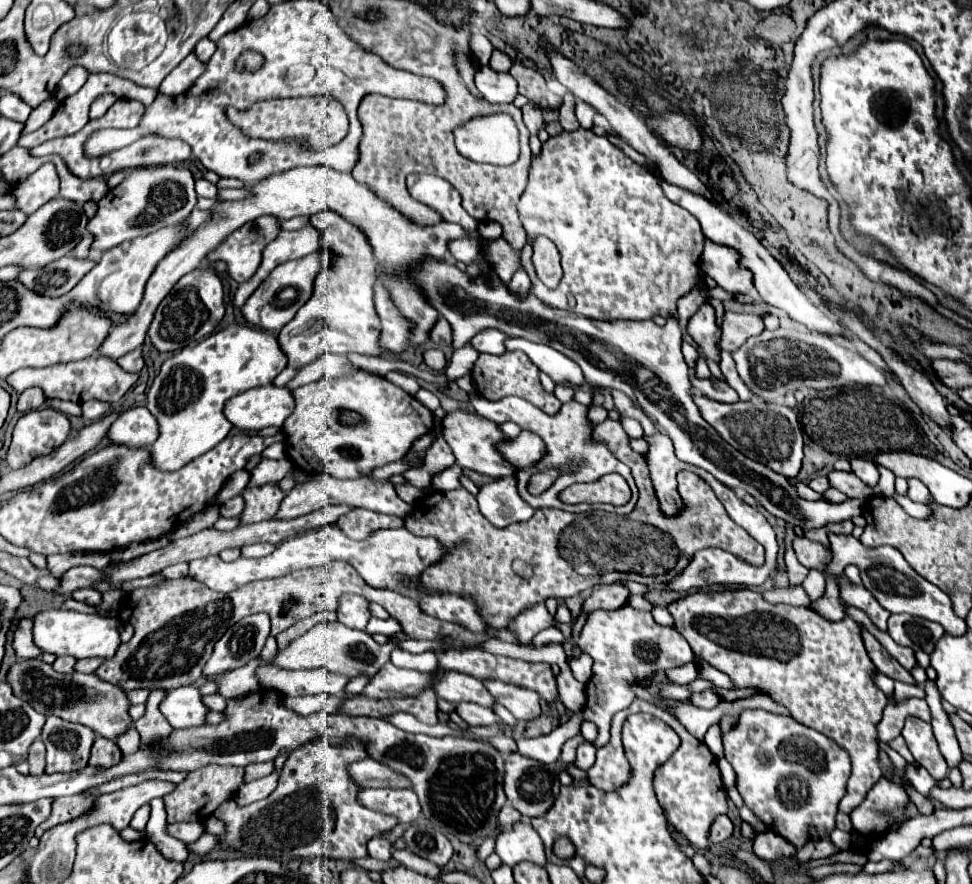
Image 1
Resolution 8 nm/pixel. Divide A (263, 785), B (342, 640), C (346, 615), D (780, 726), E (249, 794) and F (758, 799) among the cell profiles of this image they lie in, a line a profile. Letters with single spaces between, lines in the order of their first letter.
A E
B
C
D F

